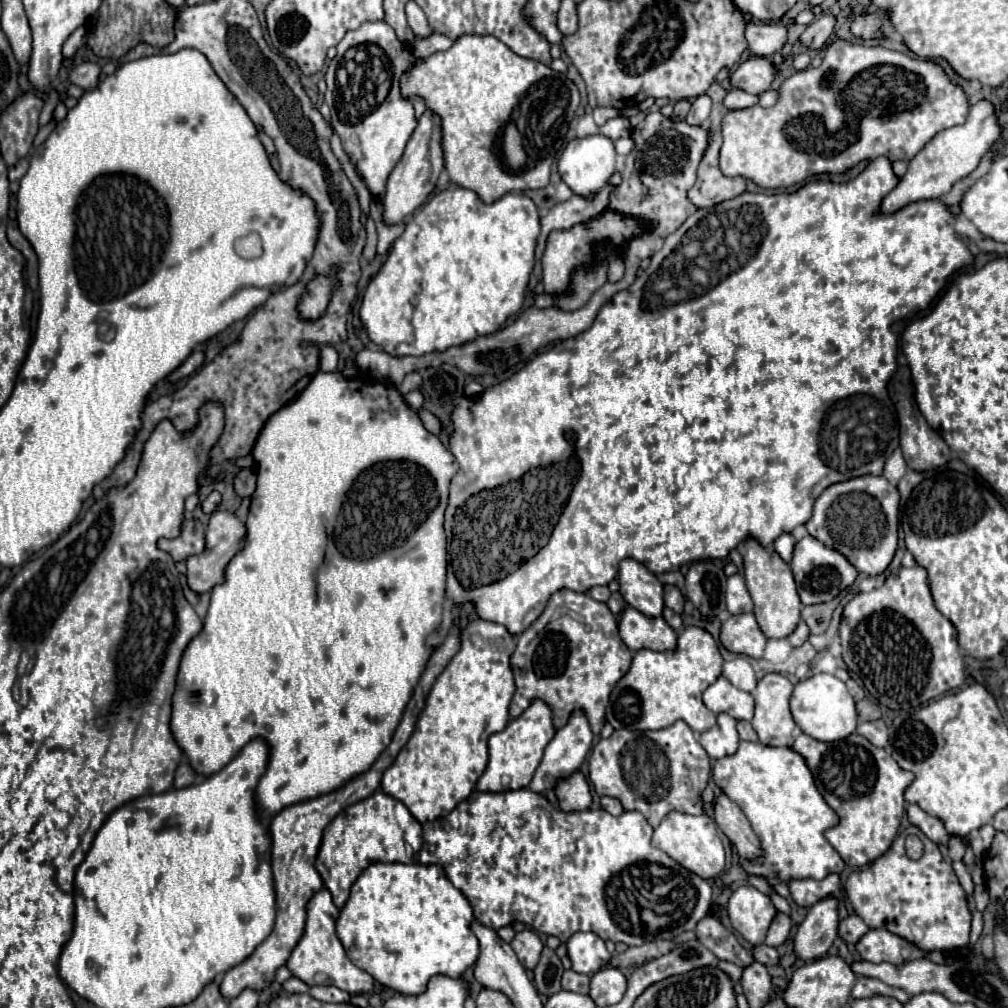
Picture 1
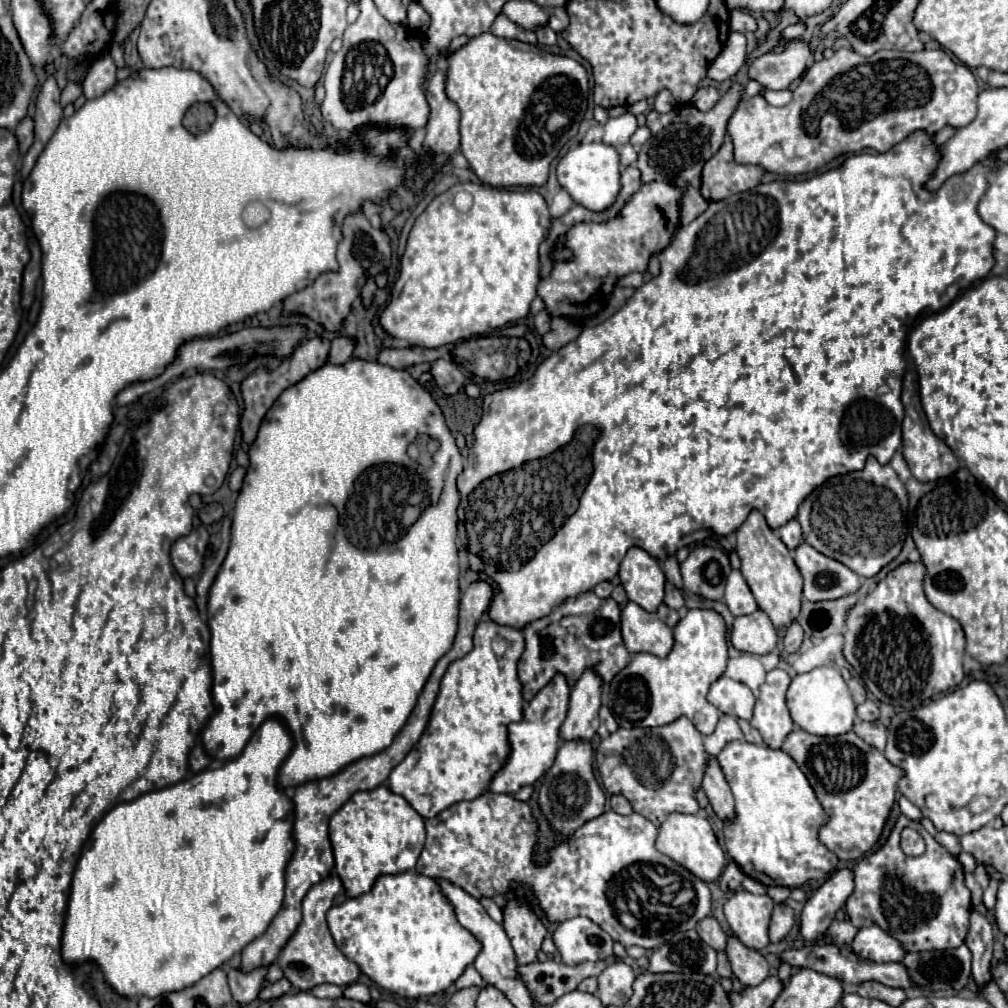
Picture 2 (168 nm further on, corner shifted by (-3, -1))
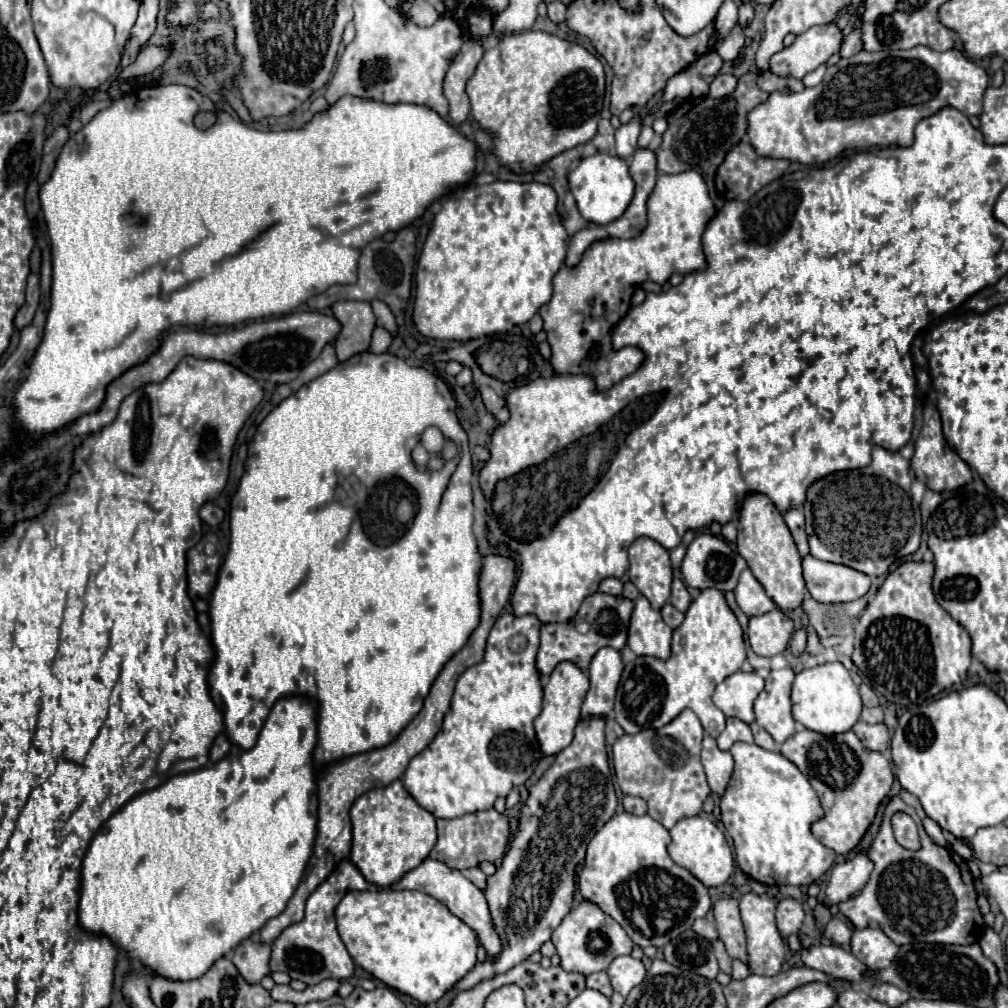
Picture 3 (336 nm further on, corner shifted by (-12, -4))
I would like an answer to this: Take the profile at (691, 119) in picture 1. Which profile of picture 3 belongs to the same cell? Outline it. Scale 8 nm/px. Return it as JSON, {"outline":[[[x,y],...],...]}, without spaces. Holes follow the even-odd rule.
{"outline":[[[718,74],[710,84],[710,96],[712,98],[724,98],[734,92],[738,84],[738,78],[734,74]]]}

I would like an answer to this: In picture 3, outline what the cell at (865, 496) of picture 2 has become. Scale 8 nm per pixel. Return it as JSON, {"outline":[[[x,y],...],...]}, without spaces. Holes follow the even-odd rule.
{"outline":[[[876,446],[872,450],[872,462],[866,468],[832,472],[816,480],[814,484],[810,484],[808,496],[804,502],[810,554],[818,560],[850,566],[868,576],[880,576],[896,560],[914,554],[920,546],[922,522],[920,522],[918,508],[912,502],[910,484],[912,484],[910,462],[904,460],[900,452],[888,452],[882,446]]]}

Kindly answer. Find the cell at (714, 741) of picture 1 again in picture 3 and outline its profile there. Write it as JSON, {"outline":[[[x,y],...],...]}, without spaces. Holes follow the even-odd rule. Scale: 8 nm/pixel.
{"outline":[[[726,718],[726,728],[718,736],[718,746],[720,750],[728,750],[734,742],[752,742],[752,730],[746,722],[738,718]]]}

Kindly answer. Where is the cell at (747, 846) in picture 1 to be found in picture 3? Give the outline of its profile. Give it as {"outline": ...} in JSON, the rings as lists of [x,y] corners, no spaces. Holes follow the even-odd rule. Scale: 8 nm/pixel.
{"outline":[[[708,734],[702,740],[702,766],[706,770],[708,786],[712,788],[712,792],[722,796],[724,790],[726,790],[728,778],[734,770],[734,760],[732,760],[730,752],[720,750],[716,746],[716,740]]]}

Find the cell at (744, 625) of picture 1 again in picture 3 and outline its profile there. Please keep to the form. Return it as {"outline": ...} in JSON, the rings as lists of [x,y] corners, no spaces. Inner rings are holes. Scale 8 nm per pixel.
{"outline":[[[774,608],[762,616],[752,616],[748,624],[748,640],[758,656],[782,654],[794,634],[794,622]]]}

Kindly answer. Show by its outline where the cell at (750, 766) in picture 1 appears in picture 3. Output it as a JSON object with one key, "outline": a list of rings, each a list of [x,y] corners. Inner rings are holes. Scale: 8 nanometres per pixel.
{"outline":[[[734,742],[730,754],[734,756],[734,772],[720,800],[720,820],[734,840],[740,870],[766,886],[808,886],[816,882],[824,872],[830,870],[836,860],[836,852],[820,844],[810,832],[810,824],[816,822],[816,818],[822,818],[824,812],[820,810],[820,800],[816,798],[812,786],[808,786],[804,774],[800,774],[800,770],[796,770],[796,766],[792,766],[792,762],[788,762],[788,758],[784,758],[780,752],[770,752],[756,744]]]}

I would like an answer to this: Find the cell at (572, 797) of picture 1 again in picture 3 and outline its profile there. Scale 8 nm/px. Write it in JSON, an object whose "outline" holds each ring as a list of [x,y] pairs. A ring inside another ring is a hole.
{"outline":[[[592,716],[580,720],[570,746],[556,754],[554,764],[530,788],[510,846],[496,866],[496,872],[486,878],[486,888],[482,890],[494,930],[502,940],[502,952],[496,960],[486,956],[484,962],[478,962],[454,984],[456,992],[470,990],[524,962],[550,940],[552,930],[570,912],[576,888],[576,868],[586,858],[592,836],[614,816],[618,804],[608,766],[604,726],[606,718]]]}

